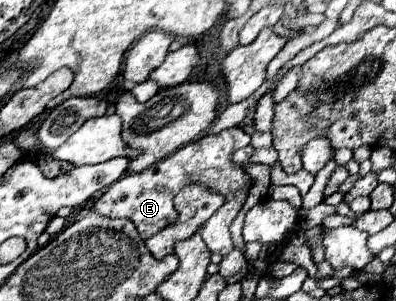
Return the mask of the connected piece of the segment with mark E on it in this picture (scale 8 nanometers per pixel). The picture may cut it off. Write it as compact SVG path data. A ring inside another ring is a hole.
M237 126L227 128L213 136L199 138L179 148L171 156L155 162L153 166L149 166L139 174L125 174L95 202L93 208L111 218L129 218L137 226L139 236L147 240L151 234L162 230L177 219L177 211L174 207L175 194L179 194L179 190L183 190L185 186L201 184L207 190L221 194L225 198L225 204L207 222L199 226L199 232L211 252L219 252L221 256L227 256L233 250L229 226L235 214L243 208L251 184L251 178L241 170L241 166L237 166L231 160L231 156L239 148L245 148L247 144L249 144L249 134Z

